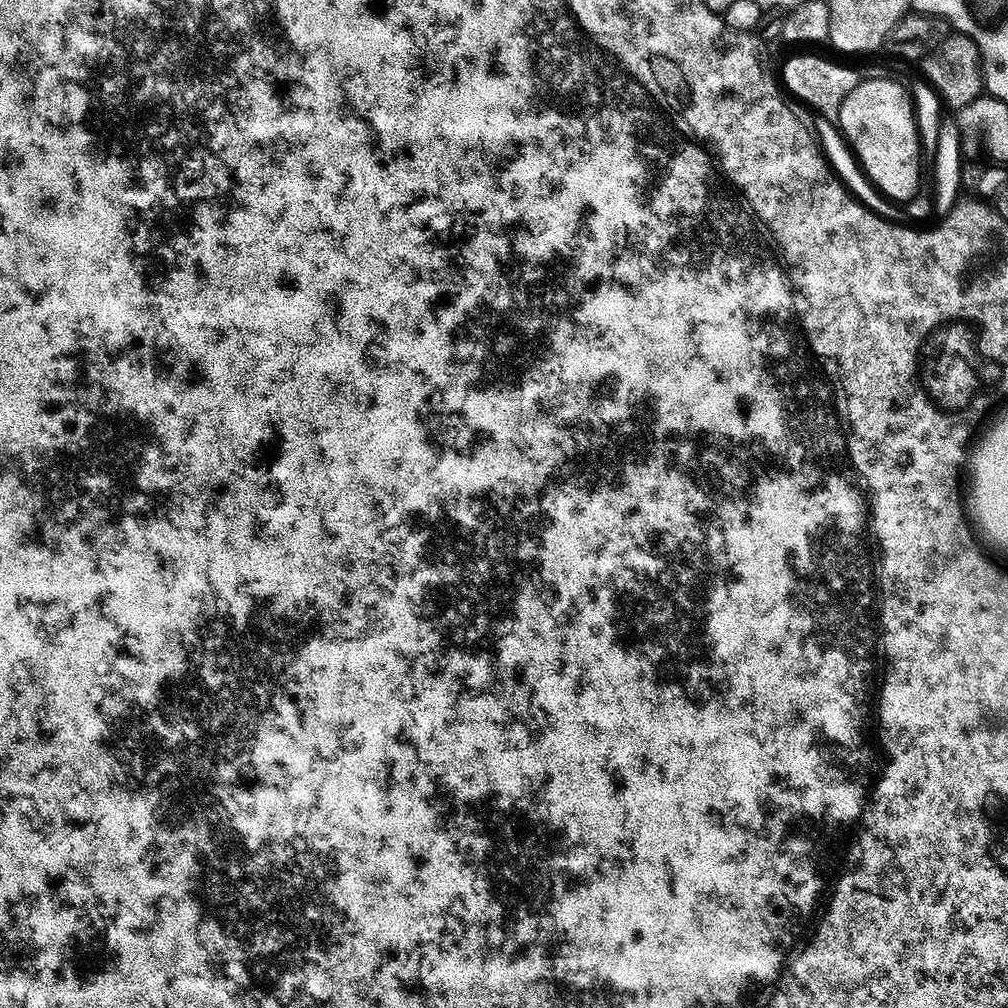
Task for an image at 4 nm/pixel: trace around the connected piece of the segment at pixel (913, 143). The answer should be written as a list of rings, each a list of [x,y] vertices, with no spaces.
[[[895,78],[861,79],[860,84],[846,94],[846,102],[842,102],[838,128],[865,175],[888,200],[906,201],[920,189],[921,144],[916,114],[909,89],[903,88]]]

